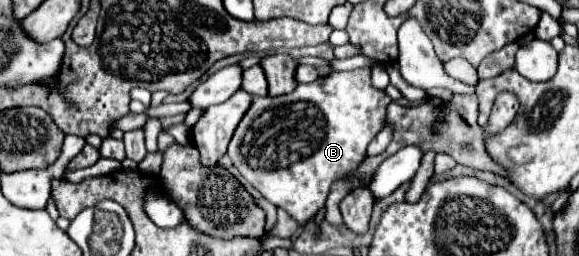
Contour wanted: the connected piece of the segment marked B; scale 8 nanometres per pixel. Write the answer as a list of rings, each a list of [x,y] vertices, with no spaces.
[[[368,67],[332,73],[314,83],[300,83],[292,95],[254,97],[248,115],[244,115],[228,145],[228,157],[246,181],[270,203],[286,209],[296,221],[308,223],[324,207],[332,181],[342,179],[366,157],[368,143],[386,123],[386,107],[390,101],[392,99],[384,91],[372,87]]]

